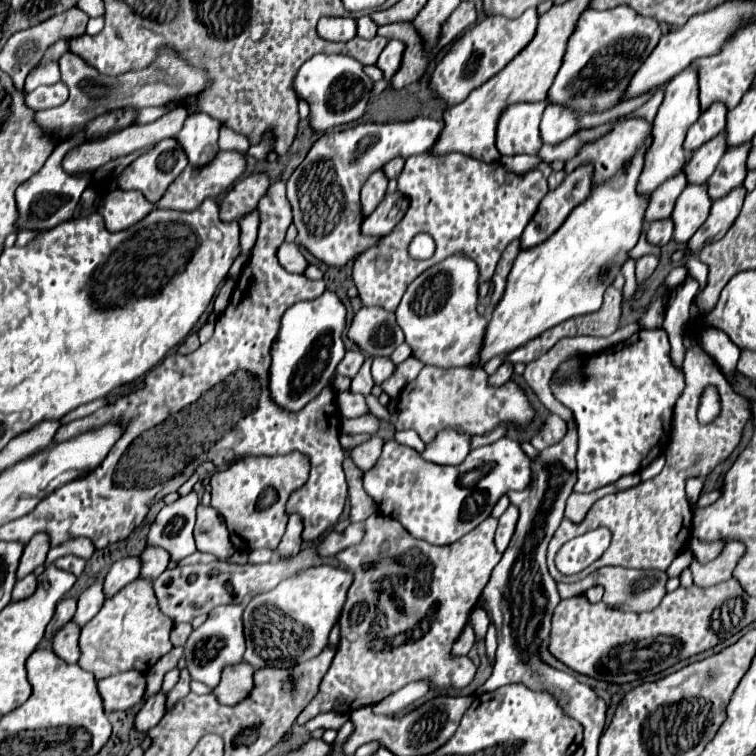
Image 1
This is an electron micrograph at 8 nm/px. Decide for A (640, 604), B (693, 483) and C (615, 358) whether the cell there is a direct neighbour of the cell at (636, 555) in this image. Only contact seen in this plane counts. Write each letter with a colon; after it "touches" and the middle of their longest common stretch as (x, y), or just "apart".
A: touches (628, 567)
B: touches (685, 489)
C: touches (673, 411)

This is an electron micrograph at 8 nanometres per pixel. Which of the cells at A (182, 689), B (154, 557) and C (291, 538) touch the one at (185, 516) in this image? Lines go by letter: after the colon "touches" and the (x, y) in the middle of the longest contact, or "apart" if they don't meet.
A: apart
B: touches (160, 547)
C: apart

